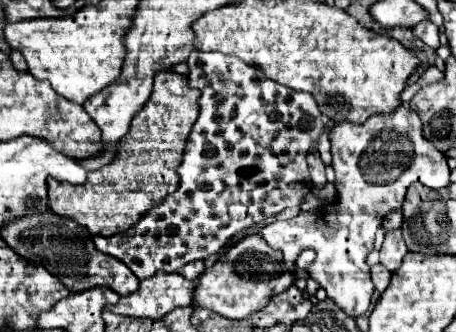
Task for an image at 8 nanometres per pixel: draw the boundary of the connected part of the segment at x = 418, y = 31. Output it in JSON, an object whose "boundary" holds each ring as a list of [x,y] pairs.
{"boundary":[[[429,20],[419,22],[419,24],[413,26],[411,30],[413,30],[413,34],[415,34],[419,40],[423,40],[427,46],[439,48],[439,28],[437,28],[435,24],[431,24]]]}

